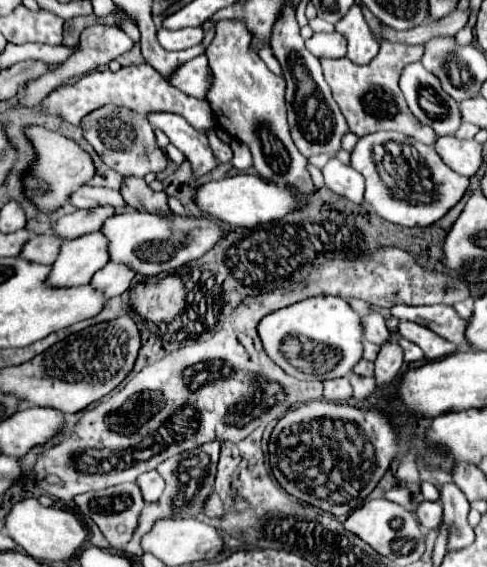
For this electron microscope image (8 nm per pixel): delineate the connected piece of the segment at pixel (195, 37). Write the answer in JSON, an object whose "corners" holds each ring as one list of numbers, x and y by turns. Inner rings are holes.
{"corners":[[181,28,181,30,157,30,157,40,165,50,185,50,203,40,201,28]]}

